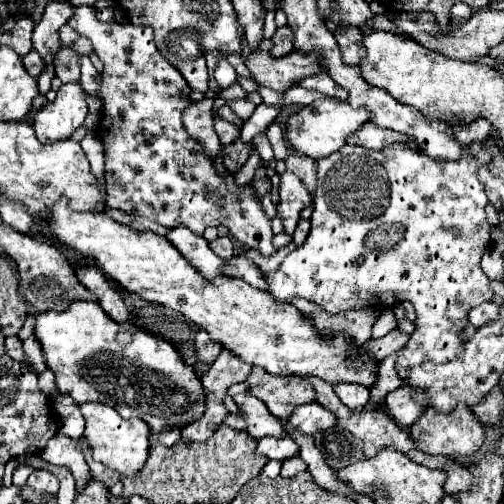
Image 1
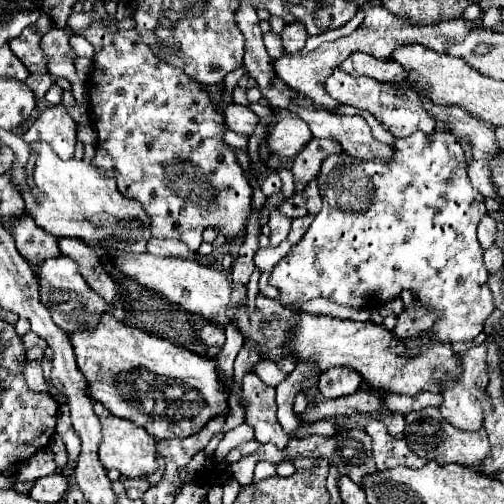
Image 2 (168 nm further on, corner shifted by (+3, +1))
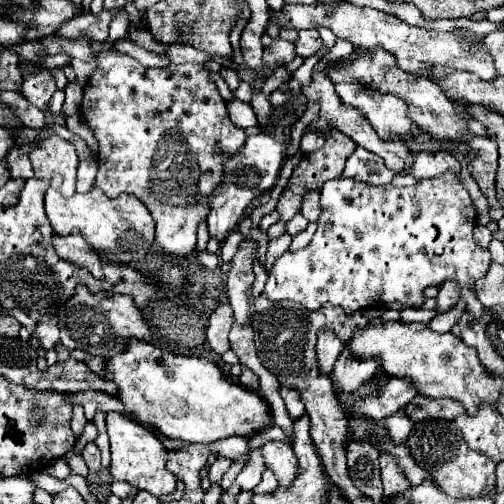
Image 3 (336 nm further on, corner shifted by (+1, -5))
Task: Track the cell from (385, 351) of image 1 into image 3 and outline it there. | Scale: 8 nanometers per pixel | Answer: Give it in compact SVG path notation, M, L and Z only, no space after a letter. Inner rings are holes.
M445 281L437 295L437 313L445 313L459 301L459 287L453 281Z

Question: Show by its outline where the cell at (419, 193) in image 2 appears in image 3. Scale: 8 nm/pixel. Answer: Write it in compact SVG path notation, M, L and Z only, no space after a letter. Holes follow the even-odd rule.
M451 173L437 179L425 179L419 185L405 189L391 185L373 187L345 177L331 179L321 189L321 215L311 243L295 253L287 251L273 263L267 279L267 297L271 301L295 301L309 311L319 311L325 303L331 303L333 307L341 307L347 315L371 305L387 303L401 303L417 309L423 305L423 291L429 285L441 285L445 279L455 279L461 285L461 297L467 303L467 311L473 317L479 317L483 305L477 295L467 289L467 283L477 281L487 273L491 255L473 241L475 215L475 205L467 189Z

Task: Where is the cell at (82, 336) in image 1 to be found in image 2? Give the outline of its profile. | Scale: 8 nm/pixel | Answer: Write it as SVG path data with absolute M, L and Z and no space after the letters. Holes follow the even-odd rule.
M103 313L95 329L81 329L69 333L69 341L75 351L77 367L87 381L87 393L93 401L103 403L113 415L139 423L155 439L189 437L197 433L211 417L227 411L229 393L223 389L215 363L207 357L199 357L185 347L177 347L167 339L145 333L137 327L129 327L113 317L113 313Z

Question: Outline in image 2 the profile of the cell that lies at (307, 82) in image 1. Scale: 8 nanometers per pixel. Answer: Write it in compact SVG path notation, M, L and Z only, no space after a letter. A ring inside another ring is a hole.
M335 69L329 79L325 81L325 91L339 101L341 105L353 105L357 109L367 109L369 113L373 113L383 125L385 129L389 129L395 137L407 137L415 131L425 131L425 133L433 133L433 131L443 131L447 129L445 121L435 121L435 117L431 117L431 113L427 113L423 109L421 97L415 91L407 91L407 99L401 99L395 95L395 89L387 83L377 83L371 77L351 77L349 73Z

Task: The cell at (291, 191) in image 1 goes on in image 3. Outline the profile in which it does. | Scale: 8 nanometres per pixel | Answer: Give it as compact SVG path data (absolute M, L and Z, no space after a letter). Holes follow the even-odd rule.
M283 233L281 237L277 237L277 239L271 239L269 241L269 249L267 249L267 259L265 259L265 263L263 263L263 269L265 271L269 271L271 267L273 267L273 261L277 261L287 249L289 249L289 245L291 245L291 235L287 235L287 233Z

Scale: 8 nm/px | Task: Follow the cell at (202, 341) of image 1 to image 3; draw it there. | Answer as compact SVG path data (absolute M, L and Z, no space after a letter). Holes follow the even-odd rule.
M221 303L209 317L209 327L207 327L207 341L211 349L219 355L223 355L229 349L229 331L233 325L233 311L229 303Z

